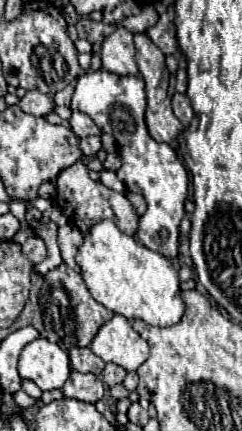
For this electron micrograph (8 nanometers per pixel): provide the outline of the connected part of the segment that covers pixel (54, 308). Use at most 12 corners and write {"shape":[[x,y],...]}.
{"shape":[[60,264],[44,278],[46,338],[90,346],[114,316]]}

